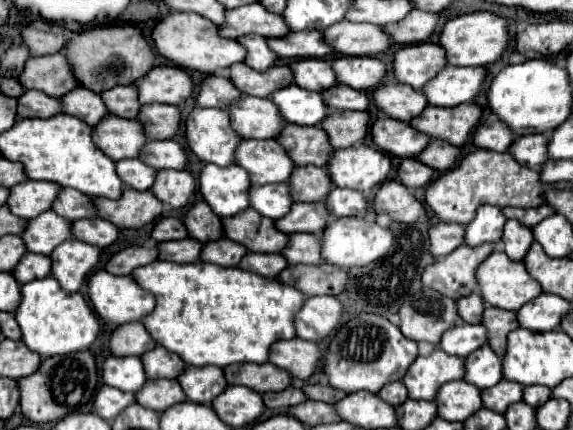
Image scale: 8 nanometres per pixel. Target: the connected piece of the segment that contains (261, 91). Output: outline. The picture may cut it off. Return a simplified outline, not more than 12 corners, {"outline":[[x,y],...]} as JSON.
{"outline":[[274,64],[256,72],[230,66],[230,80],[242,92],[268,98],[292,84],[292,72]]}

